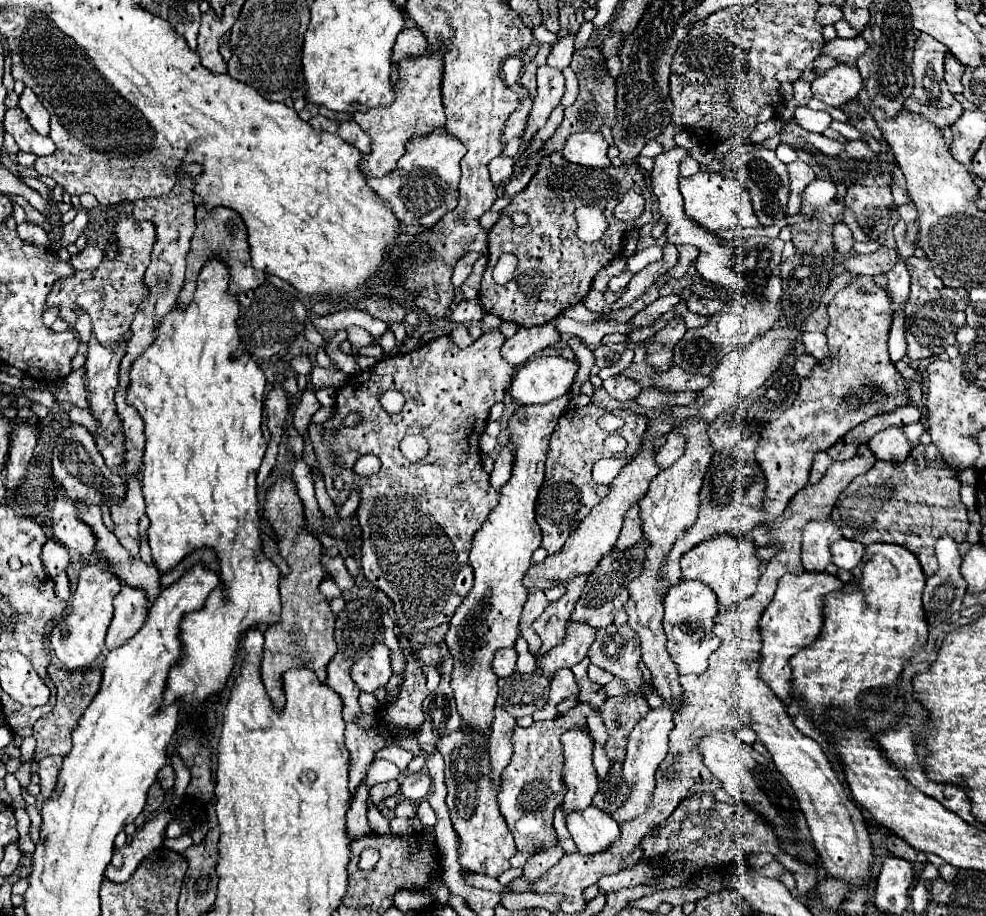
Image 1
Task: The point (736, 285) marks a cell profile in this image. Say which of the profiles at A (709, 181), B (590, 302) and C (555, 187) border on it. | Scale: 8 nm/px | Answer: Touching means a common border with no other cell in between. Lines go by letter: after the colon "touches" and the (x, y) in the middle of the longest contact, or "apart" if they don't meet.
A: touches (686, 215)
B: apart
C: touches (650, 189)

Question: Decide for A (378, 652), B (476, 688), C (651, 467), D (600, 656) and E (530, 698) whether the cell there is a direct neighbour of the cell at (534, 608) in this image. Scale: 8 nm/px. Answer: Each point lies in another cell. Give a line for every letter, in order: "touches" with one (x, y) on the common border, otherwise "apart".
A: apart
B: touches (521, 613)
C: touches (536, 589)
D: apart
E: apart

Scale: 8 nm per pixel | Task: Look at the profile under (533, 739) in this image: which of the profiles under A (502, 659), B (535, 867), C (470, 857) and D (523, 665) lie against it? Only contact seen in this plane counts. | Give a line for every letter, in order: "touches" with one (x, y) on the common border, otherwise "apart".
A: apart
B: touches (545, 848)
C: touches (505, 821)
D: apart

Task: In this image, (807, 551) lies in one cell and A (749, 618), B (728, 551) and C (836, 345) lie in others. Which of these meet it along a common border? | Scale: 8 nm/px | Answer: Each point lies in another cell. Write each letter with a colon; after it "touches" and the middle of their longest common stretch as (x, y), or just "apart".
A: touches (801, 538)
B: apart
C: apart

